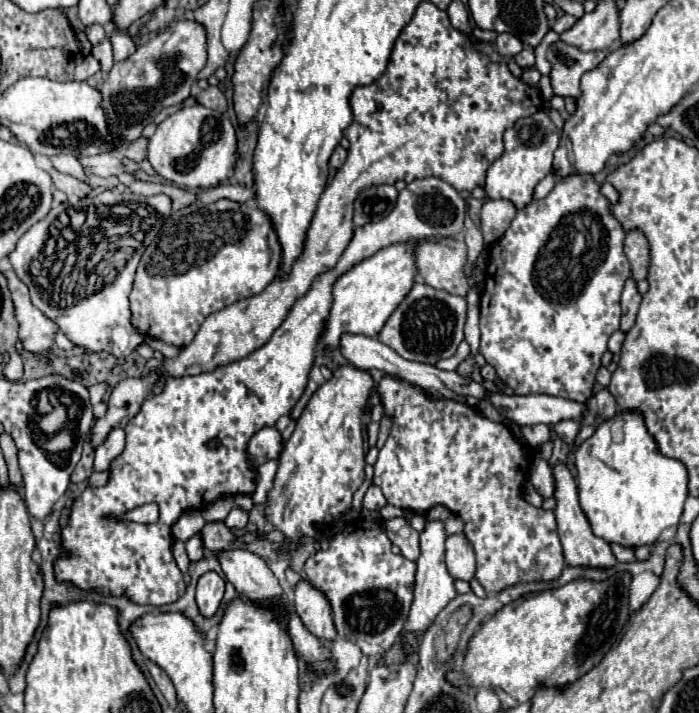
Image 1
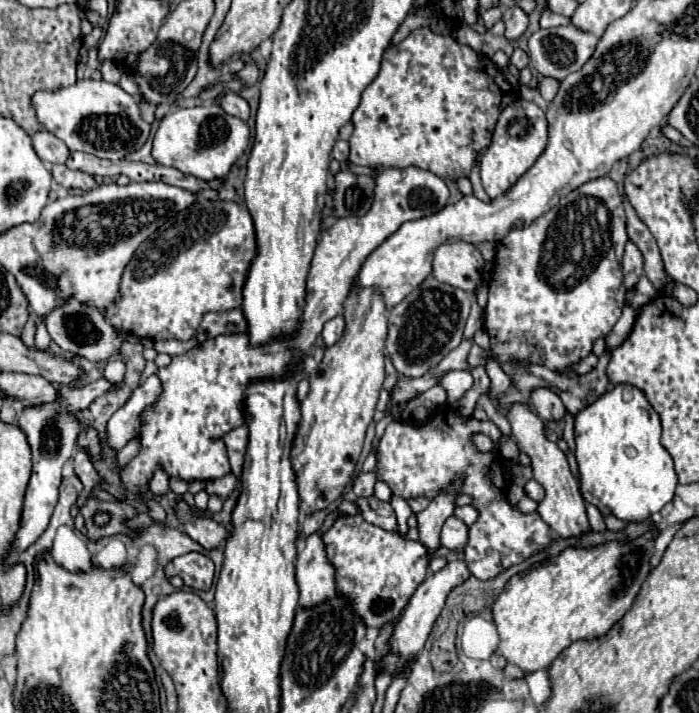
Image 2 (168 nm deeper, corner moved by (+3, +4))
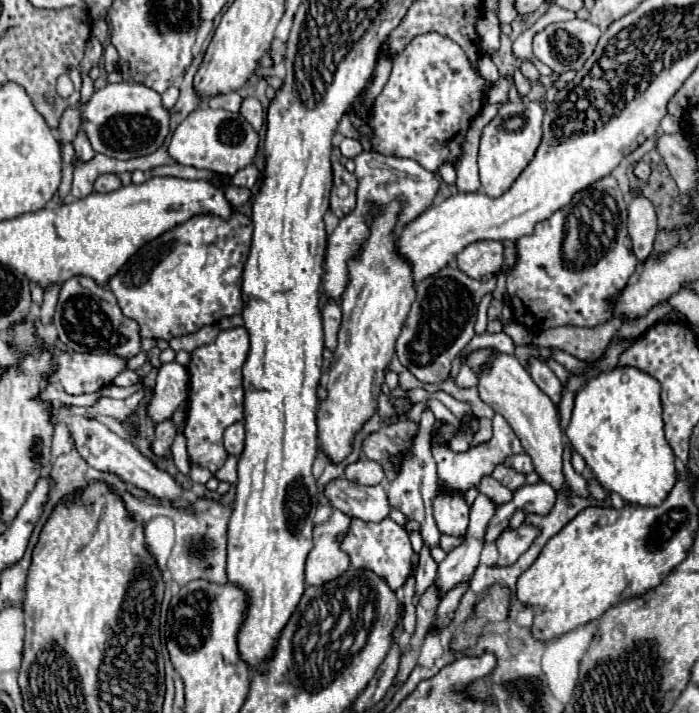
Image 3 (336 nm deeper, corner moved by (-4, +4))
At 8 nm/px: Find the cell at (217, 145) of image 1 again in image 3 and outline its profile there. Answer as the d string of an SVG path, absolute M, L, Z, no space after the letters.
M208 106L194 110L174 132L172 142L170 142L170 156L184 166L192 168L206 168L218 174L228 174L234 176L238 170L250 166L254 162L254 156L258 152L258 142L260 136L256 130L250 126L246 118L242 118L242 128L240 128L240 116L226 112L226 110L212 110Z

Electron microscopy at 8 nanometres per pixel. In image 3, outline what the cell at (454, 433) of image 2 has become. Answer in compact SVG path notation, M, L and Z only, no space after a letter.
M522 524L518 530L504 530L496 540L500 552L500 560L496 564L510 566L512 562L516 562L520 554L524 554L528 546L534 542L536 534L538 534L536 526L528 526L528 524Z

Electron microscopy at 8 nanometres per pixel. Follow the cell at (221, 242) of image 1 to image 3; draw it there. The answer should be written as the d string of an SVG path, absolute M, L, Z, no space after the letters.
M234 212L226 222L218 216L194 216L174 230L158 236L142 246L120 270L108 280L110 290L118 298L118 306L124 316L140 324L142 338L164 338L192 334L200 326L218 322L224 316L236 316L242 312L242 268L246 264L252 242L252 220L240 212Z

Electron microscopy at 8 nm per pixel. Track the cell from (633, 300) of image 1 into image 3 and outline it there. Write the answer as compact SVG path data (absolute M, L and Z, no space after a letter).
M638 190L632 192L632 200L628 204L628 232L636 258L644 262L652 254L652 242L658 232L658 226L652 202L644 198Z

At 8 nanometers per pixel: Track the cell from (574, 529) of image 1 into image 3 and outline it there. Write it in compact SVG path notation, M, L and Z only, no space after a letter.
M480 348L462 358L462 364L470 366L478 374L478 394L480 400L486 402L494 412L502 414L512 426L514 434L520 438L526 448L538 476L552 484L556 490L566 486L562 474L562 450L564 450L564 434L558 424L558 410L554 402L534 384L528 370L518 362L512 354L502 354L494 348Z

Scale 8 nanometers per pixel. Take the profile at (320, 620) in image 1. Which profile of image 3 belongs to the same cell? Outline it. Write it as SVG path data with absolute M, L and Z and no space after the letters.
M336 510L326 524L314 526L314 548L306 560L306 584L320 586L350 566L348 554L340 548L350 528L350 516Z

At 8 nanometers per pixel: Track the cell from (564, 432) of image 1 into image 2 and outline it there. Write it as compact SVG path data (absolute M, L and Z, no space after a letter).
M533 390L531 394L531 402L533 402L533 408L535 412L545 420L563 420L565 418L565 406L561 402L561 398L557 394L553 394L551 390Z

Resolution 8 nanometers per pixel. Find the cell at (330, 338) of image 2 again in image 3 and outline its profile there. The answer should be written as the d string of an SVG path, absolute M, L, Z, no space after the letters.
M326 300L322 306L322 324L324 324L324 346L328 350L336 348L336 334L340 328L340 306L336 300Z

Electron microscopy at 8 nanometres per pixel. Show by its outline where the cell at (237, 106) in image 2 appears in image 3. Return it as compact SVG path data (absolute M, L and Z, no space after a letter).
M244 98L240 114L244 114L244 118L248 118L248 122L254 126L254 130L258 132L264 124L264 110L262 104L256 98Z

